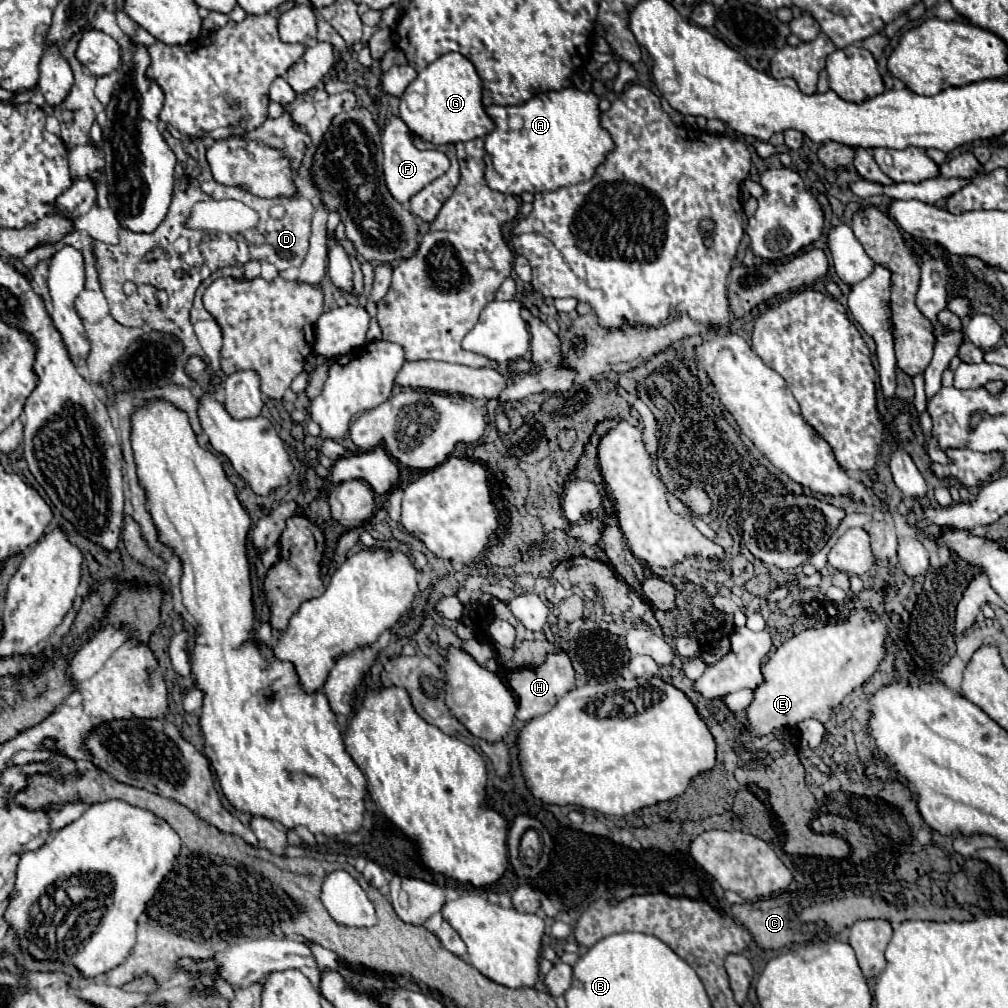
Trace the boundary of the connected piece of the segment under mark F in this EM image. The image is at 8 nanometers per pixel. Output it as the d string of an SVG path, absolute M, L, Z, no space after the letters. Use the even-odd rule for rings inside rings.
M394 117L386 123L382 131L382 145L384 145L384 179L392 193L392 197L400 203L406 203L412 195L416 195L420 189L424 189L430 181L444 175L450 167L450 161L440 151L420 151L412 143L412 133L404 125L400 117Z

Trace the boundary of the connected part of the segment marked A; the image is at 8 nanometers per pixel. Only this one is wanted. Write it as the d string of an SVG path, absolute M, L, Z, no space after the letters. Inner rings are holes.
M570 87L540 93L524 105L486 107L486 113L496 125L484 139L484 179L488 187L508 195L522 195L524 191L556 191L560 187L588 181L616 149L610 133L600 123L598 103L600 99L592 91Z

